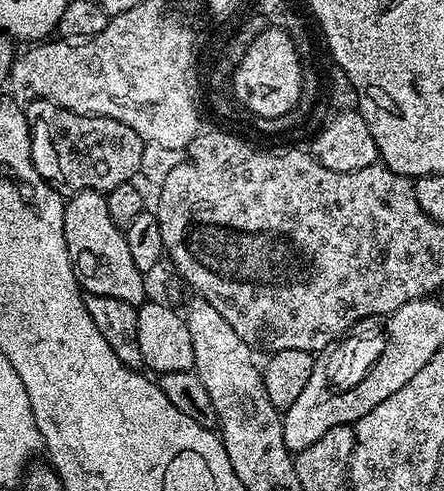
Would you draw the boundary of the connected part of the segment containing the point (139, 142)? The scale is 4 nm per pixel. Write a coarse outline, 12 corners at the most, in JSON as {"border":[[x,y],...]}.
{"border":[[26,103],[33,164],[60,194],[136,177],[129,124]]}

